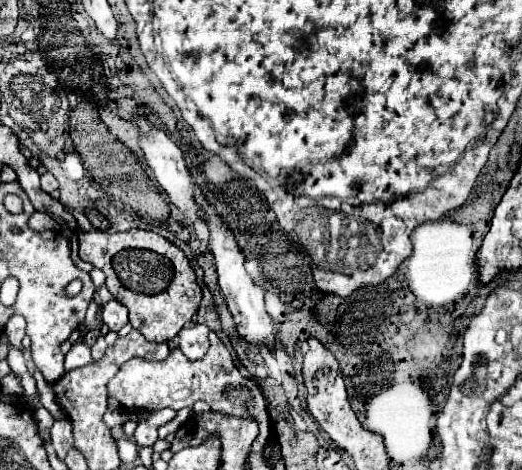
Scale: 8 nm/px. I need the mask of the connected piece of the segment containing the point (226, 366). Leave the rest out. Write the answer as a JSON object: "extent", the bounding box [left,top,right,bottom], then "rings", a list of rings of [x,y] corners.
{"extent":[108,331,270,453],"rings":[[[210,331],[210,349],[204,359],[188,361],[180,347],[172,349],[164,361],[146,361],[142,357],[134,357],[126,361],[120,371],[108,381],[108,397],[116,399],[124,409],[174,409],[180,411],[184,407],[192,409],[196,401],[206,401],[210,411],[220,415],[234,415],[234,417],[252,417],[260,425],[260,435],[256,437],[252,451],[262,453],[268,437],[270,437],[270,417],[266,411],[266,397],[262,389],[256,387],[256,381],[242,377],[236,369],[228,349],[218,339],[214,331]]]}

